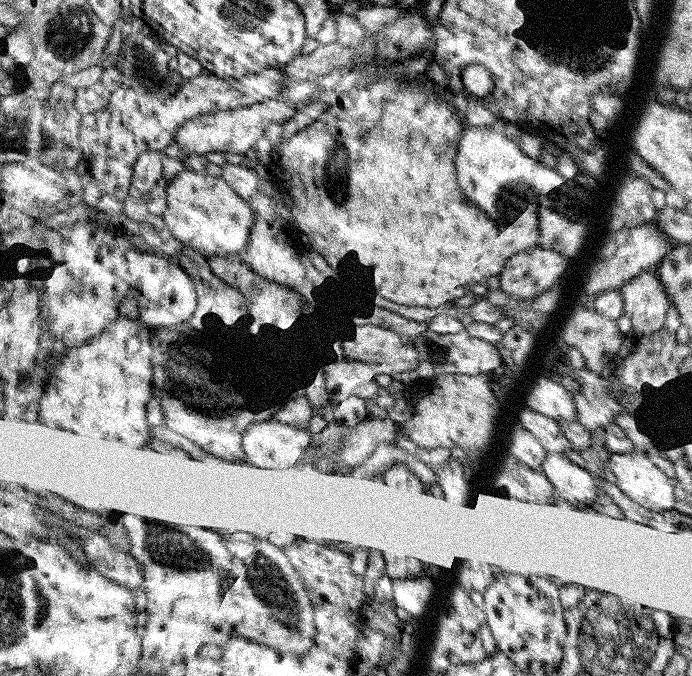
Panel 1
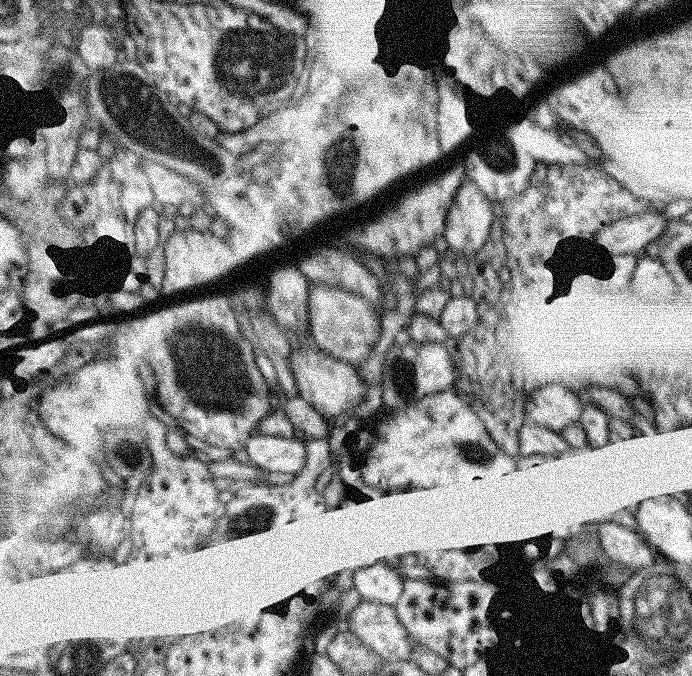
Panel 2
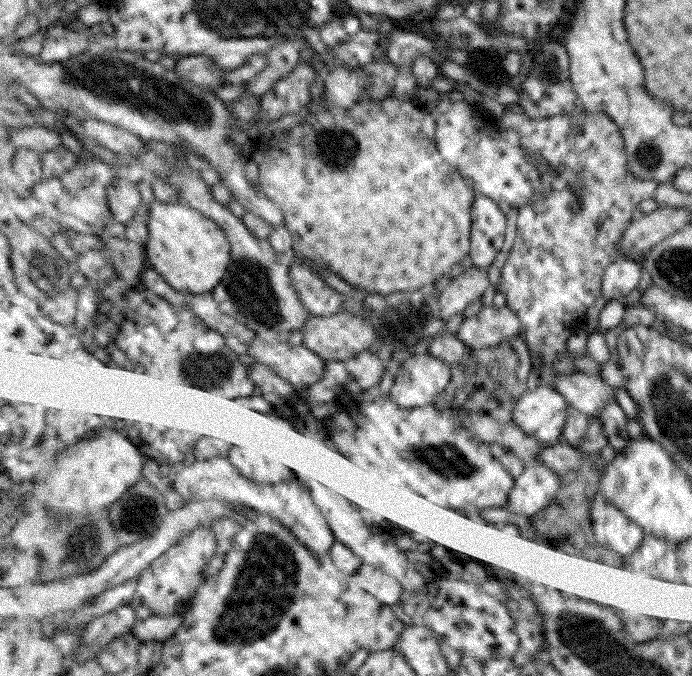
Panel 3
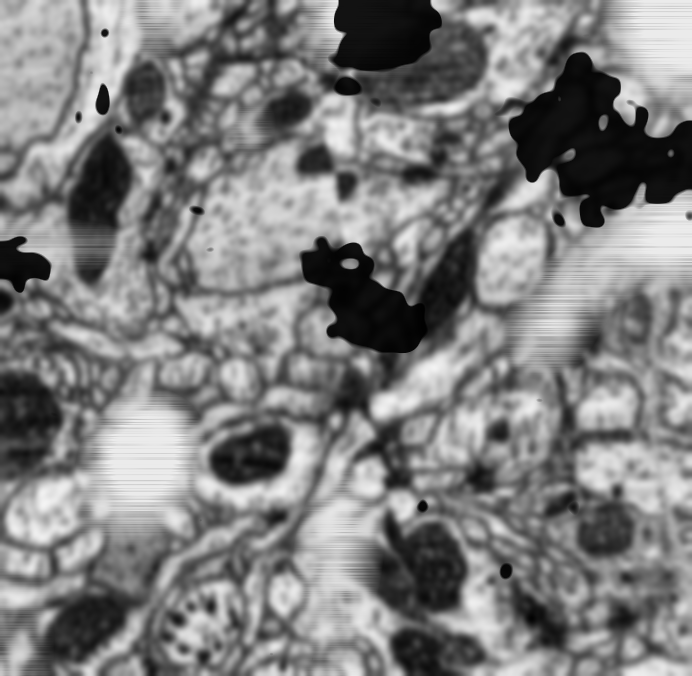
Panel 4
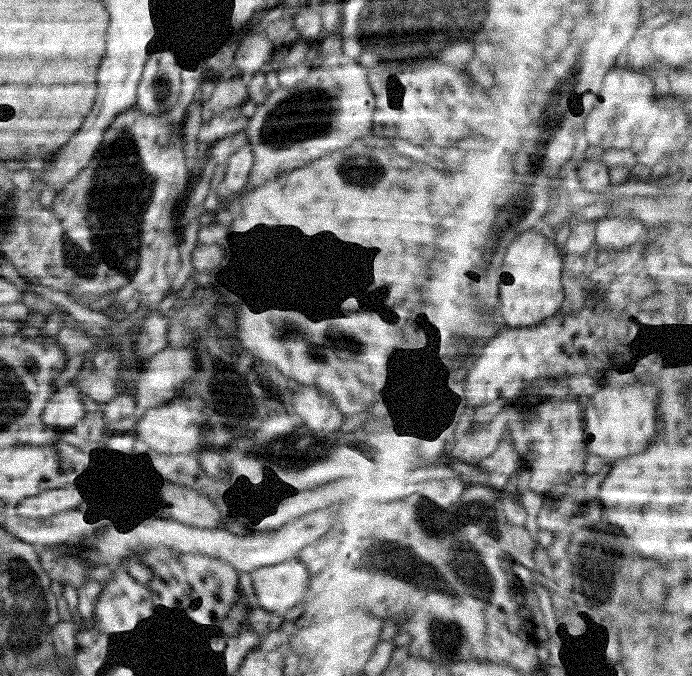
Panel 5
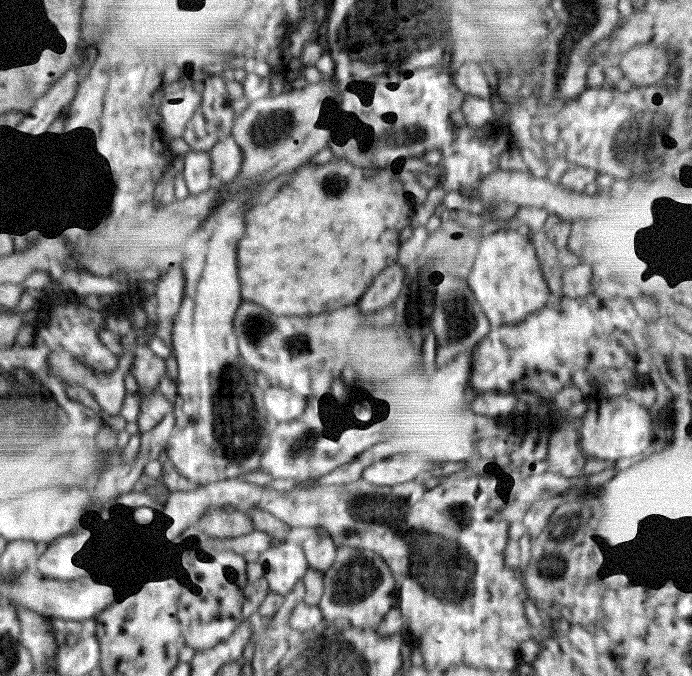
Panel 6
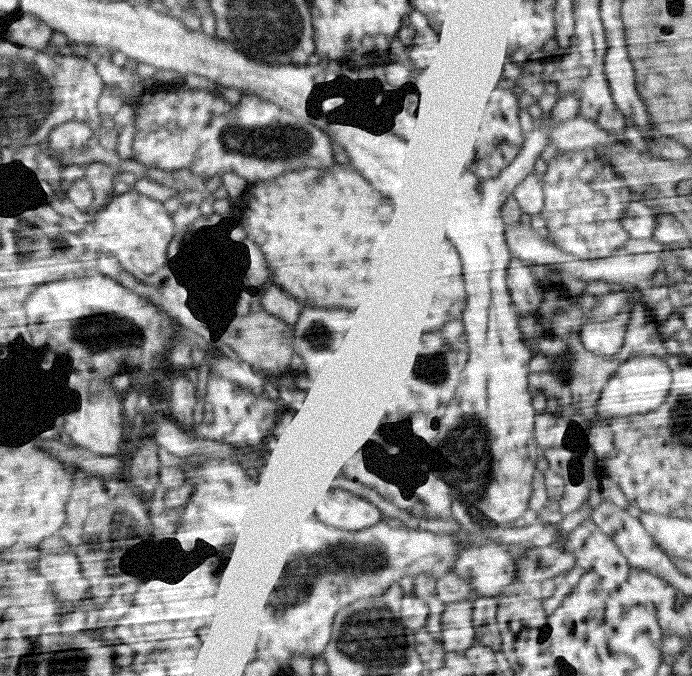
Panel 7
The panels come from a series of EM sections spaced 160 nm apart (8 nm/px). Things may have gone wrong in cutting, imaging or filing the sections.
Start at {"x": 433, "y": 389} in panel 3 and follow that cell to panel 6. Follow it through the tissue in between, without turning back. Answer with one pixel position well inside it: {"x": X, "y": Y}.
{"x": 281, "y": 404}

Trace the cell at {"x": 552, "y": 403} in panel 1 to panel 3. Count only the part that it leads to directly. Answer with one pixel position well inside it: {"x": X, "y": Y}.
{"x": 544, "y": 411}

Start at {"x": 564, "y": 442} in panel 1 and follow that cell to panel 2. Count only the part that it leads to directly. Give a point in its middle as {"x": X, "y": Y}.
{"x": 535, "y": 440}

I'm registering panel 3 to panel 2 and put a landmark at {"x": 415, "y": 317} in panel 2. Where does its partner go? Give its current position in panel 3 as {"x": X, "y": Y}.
{"x": 422, "y": 332}

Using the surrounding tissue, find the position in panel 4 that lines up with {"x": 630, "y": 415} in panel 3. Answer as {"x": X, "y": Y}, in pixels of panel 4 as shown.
{"x": 70, "y": 437}

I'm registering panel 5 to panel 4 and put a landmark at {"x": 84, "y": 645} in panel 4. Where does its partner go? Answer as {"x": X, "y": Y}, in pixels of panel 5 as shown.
{"x": 70, "y": 570}

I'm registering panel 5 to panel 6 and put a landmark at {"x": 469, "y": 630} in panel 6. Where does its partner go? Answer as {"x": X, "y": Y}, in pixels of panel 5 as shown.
{"x": 482, "y": 617}

